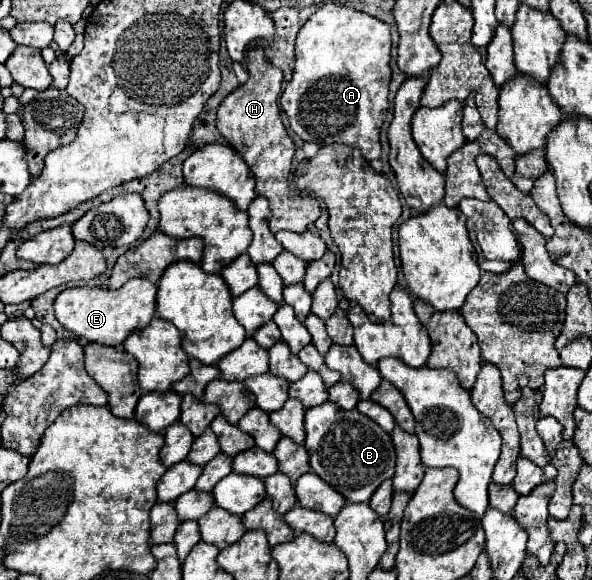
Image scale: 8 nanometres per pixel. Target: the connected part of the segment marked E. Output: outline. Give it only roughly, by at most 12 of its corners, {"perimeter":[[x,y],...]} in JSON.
{"perimeter":[[157,286],[65,288],[55,316],[81,340],[121,346],[153,320]]}

